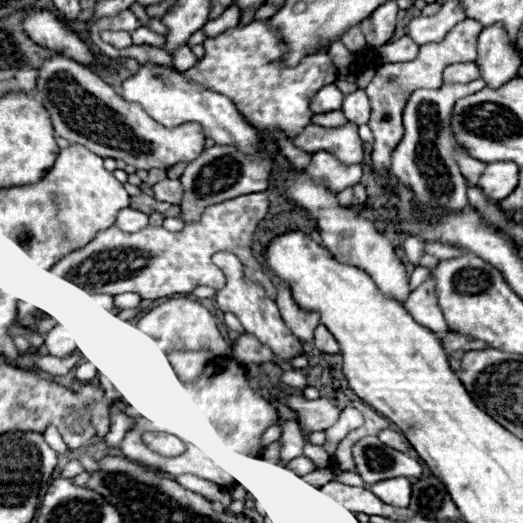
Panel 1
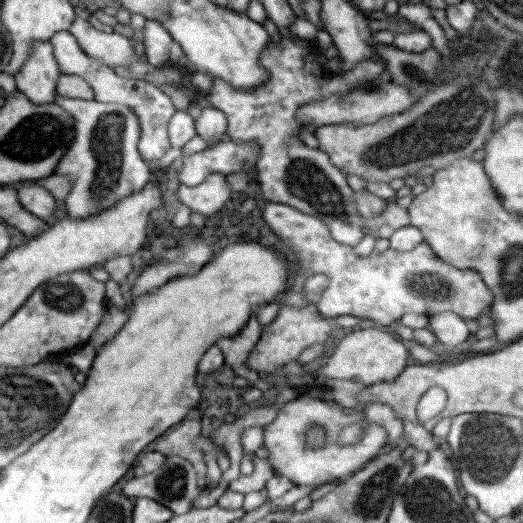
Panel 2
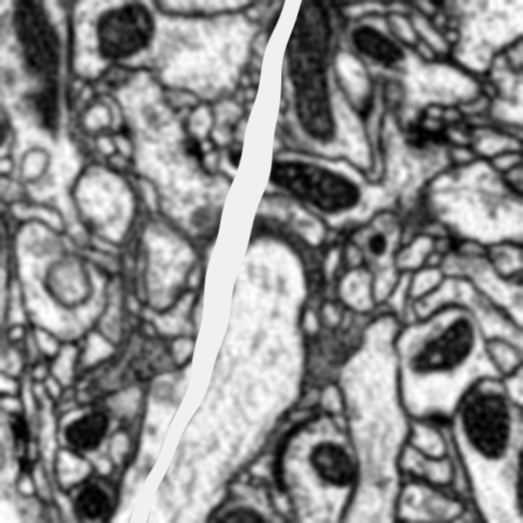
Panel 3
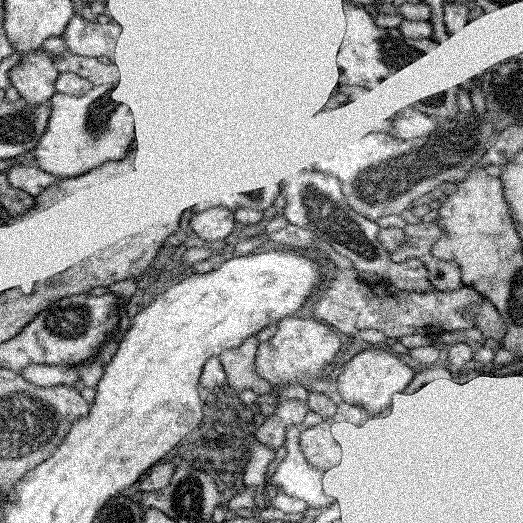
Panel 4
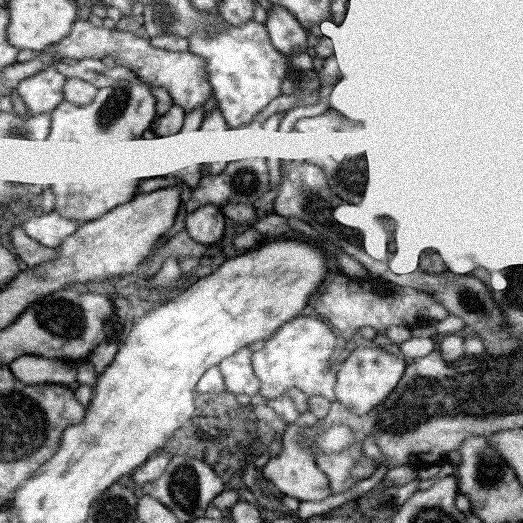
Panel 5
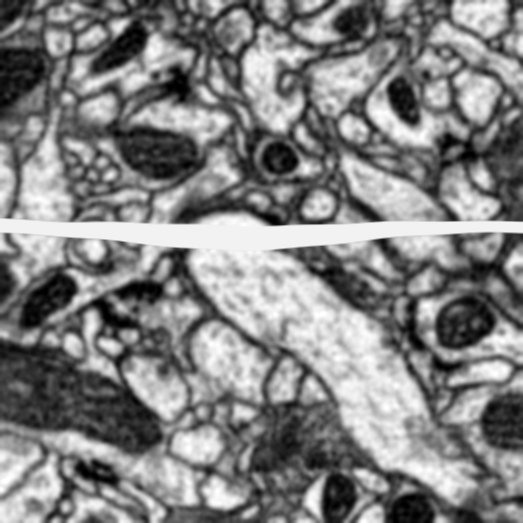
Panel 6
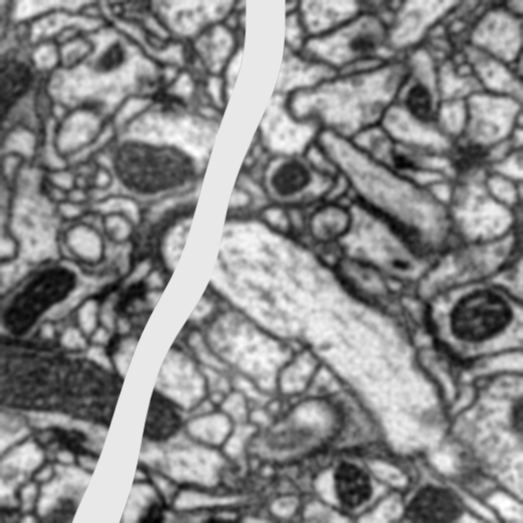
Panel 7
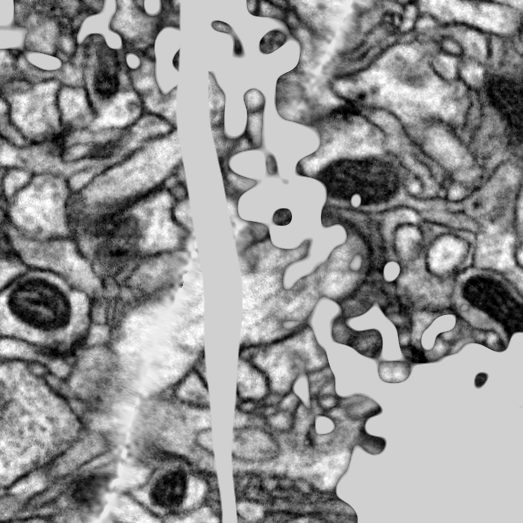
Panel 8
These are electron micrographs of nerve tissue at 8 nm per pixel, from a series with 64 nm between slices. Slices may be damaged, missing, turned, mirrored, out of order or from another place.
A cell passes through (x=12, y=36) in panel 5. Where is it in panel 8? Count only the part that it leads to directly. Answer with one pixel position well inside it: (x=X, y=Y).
(x=36, y=36)

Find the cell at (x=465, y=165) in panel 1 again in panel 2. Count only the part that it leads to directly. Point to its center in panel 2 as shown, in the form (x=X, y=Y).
(x=59, y=186)

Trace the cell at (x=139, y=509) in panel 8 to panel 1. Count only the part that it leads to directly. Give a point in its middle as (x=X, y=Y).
(x=397, y=492)

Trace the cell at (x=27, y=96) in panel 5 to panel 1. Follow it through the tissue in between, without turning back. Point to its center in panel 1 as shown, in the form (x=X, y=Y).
(x=497, y=61)

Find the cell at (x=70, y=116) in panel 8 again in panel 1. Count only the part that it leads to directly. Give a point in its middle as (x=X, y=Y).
(x=461, y=74)

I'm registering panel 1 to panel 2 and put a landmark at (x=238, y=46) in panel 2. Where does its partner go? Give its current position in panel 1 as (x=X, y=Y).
(x=299, y=29)

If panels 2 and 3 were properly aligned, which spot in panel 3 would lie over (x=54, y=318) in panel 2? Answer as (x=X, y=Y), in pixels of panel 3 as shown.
(x=319, y=478)

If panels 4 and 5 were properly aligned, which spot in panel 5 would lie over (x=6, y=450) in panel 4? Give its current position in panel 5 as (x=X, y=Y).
(x=2, y=452)

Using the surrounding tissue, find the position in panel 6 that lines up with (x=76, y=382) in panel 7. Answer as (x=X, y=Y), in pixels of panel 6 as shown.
(x=86, y=399)

